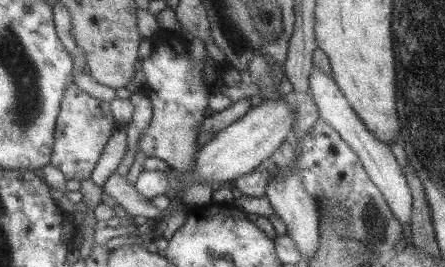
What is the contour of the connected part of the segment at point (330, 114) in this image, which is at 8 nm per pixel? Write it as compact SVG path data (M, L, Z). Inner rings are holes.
M314 66L311 75L309 75L308 82L310 85L310 95L312 95L312 99L314 99L318 107L321 119L329 123L335 131L338 131L343 141L346 141L347 145L359 156L371 182L384 195L385 201L389 204L395 217L401 224L408 224L410 226L413 201L412 192L407 183L406 175L403 174L401 166L399 166L395 156L393 156L391 147L375 137L365 127L363 120L353 111L341 88L331 76L324 73L317 66Z

